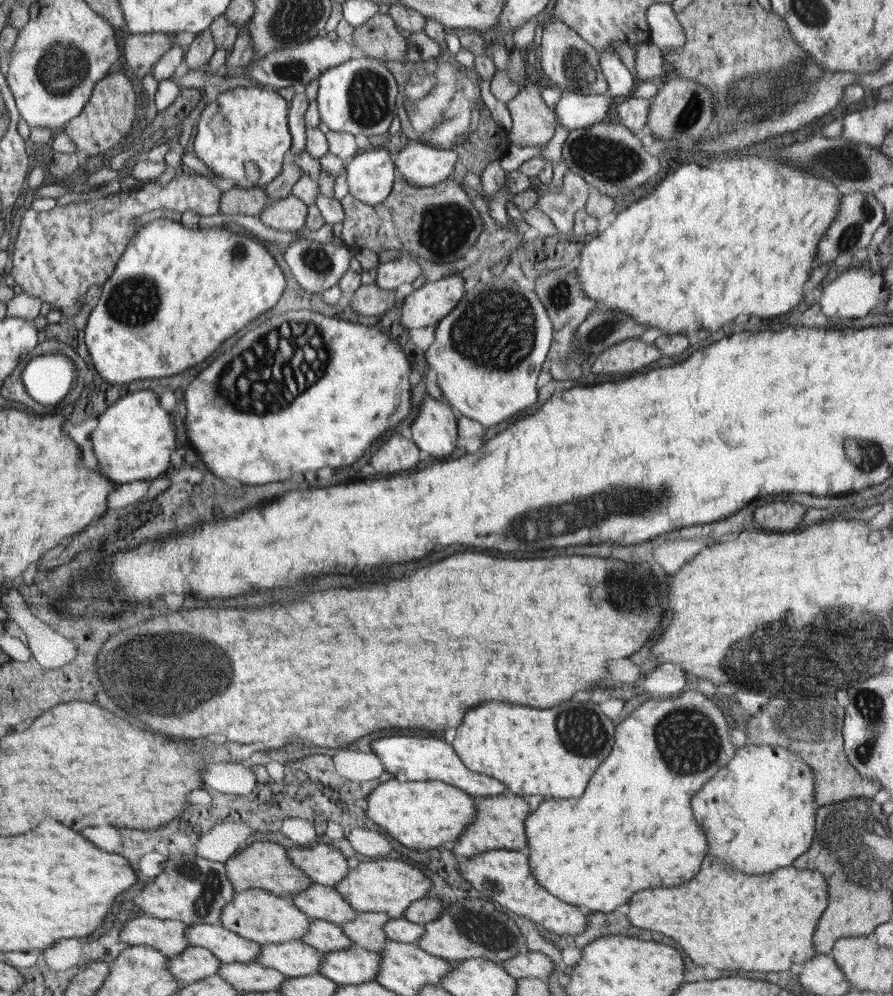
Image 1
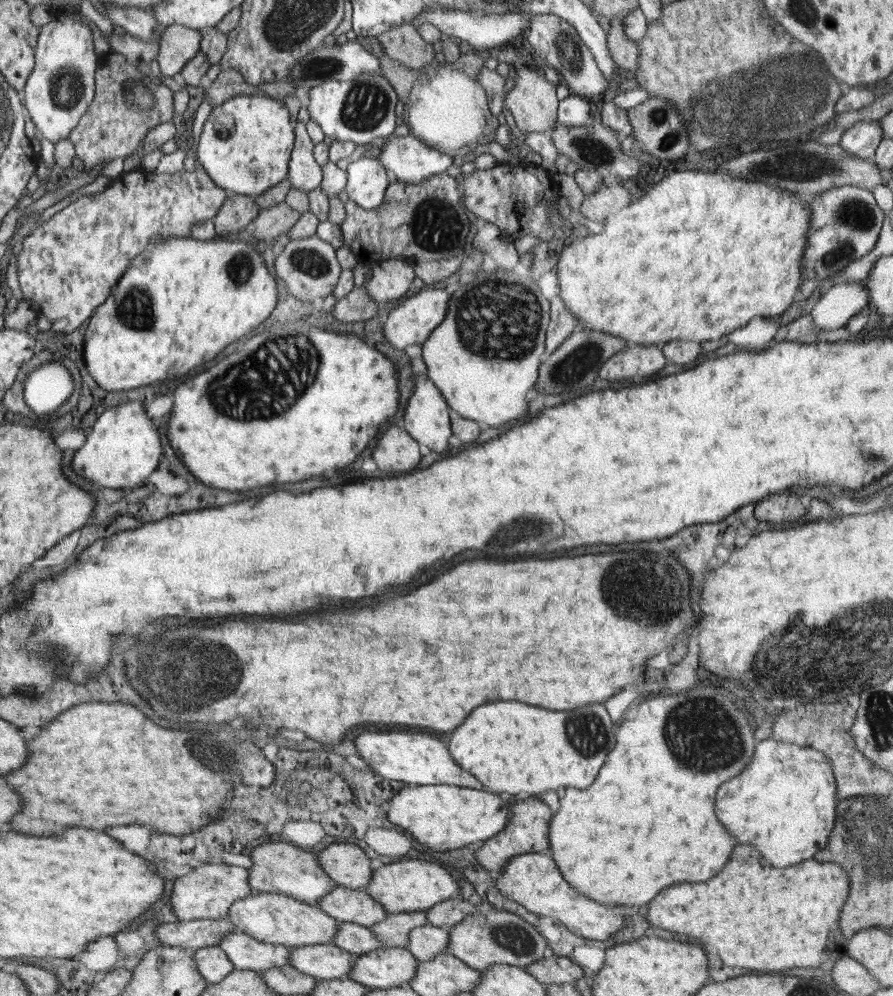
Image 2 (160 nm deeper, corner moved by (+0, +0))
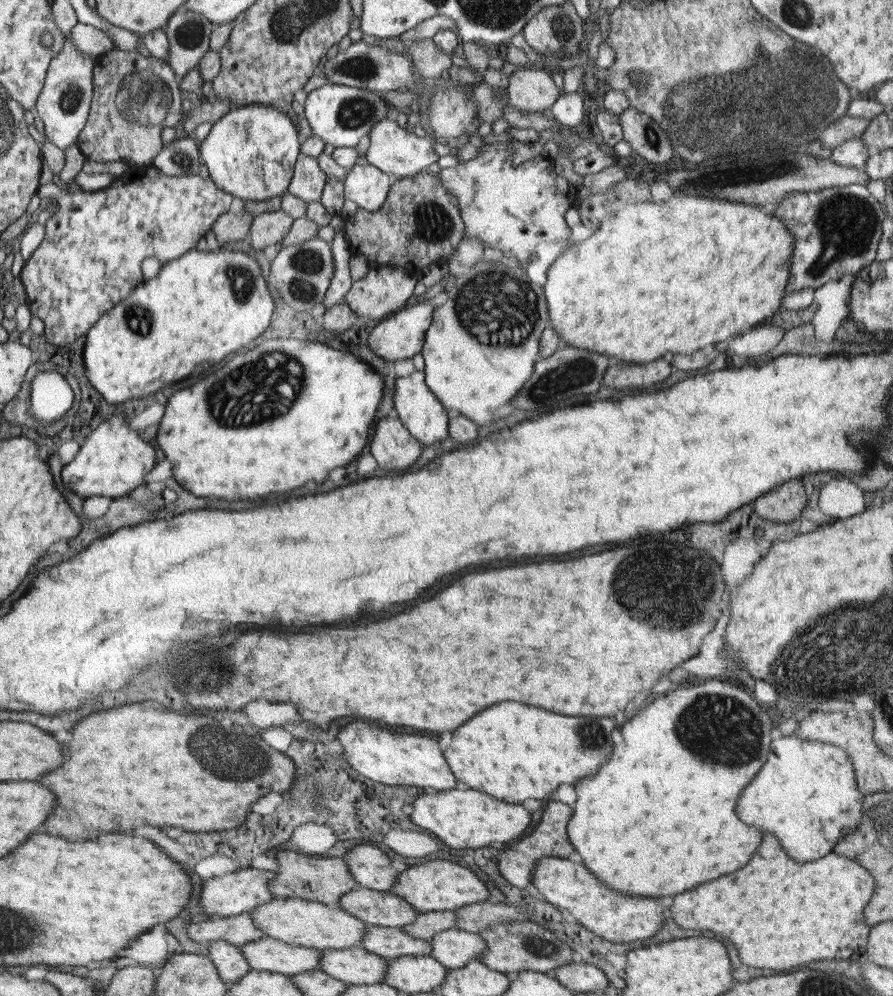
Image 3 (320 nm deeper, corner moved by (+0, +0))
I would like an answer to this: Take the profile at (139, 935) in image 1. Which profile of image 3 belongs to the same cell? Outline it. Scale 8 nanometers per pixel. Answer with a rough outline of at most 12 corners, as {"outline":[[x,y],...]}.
{"outline":[[250,913],[190,922],[198,944],[239,947],[266,937]]}

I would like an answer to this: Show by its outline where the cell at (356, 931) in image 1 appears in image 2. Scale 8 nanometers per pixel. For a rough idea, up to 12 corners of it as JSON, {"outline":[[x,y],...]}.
{"outline":[[425,911],[388,913],[369,928],[382,946],[407,948]]}

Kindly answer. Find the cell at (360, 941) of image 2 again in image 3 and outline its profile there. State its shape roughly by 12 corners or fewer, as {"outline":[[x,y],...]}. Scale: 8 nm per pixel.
{"outline":[[367,927],[360,947],[388,961],[429,956],[430,941],[398,927]]}

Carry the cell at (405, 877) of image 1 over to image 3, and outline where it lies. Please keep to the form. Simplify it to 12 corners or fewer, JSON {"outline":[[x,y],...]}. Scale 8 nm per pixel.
{"outline":[[436,859],[402,871],[390,892],[418,912],[490,900],[482,879]]}

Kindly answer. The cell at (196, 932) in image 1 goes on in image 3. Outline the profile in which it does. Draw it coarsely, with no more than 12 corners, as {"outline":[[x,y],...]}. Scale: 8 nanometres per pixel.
{"outline":[[272,937],[242,945],[251,970],[319,971],[318,949]]}

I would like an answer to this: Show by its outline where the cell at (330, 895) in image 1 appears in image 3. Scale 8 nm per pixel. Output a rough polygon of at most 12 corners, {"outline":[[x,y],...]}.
{"outline":[[359,886],[338,907],[368,927],[412,924],[419,913],[390,891]]}

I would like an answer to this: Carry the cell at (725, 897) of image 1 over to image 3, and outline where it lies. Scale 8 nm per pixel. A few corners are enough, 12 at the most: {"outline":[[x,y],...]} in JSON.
{"outline":[[768,833],[744,868],[676,894],[683,929],[744,964],[862,959],[871,872],[797,861]]}

